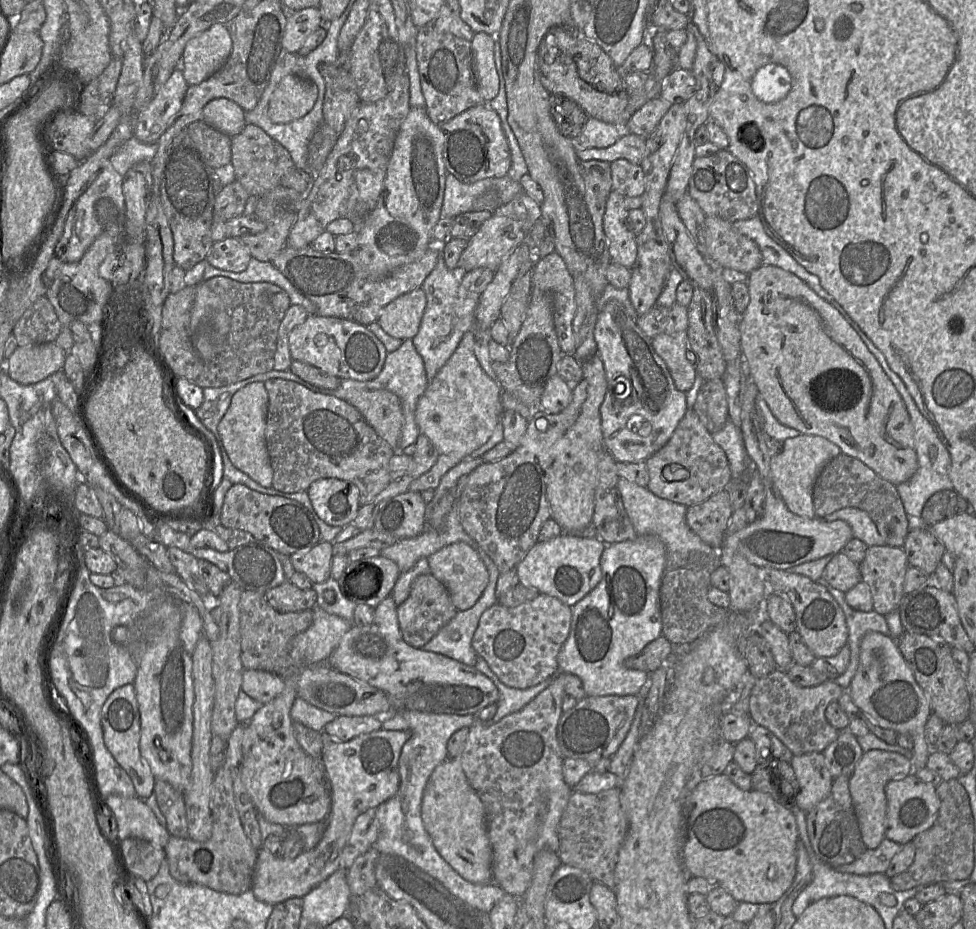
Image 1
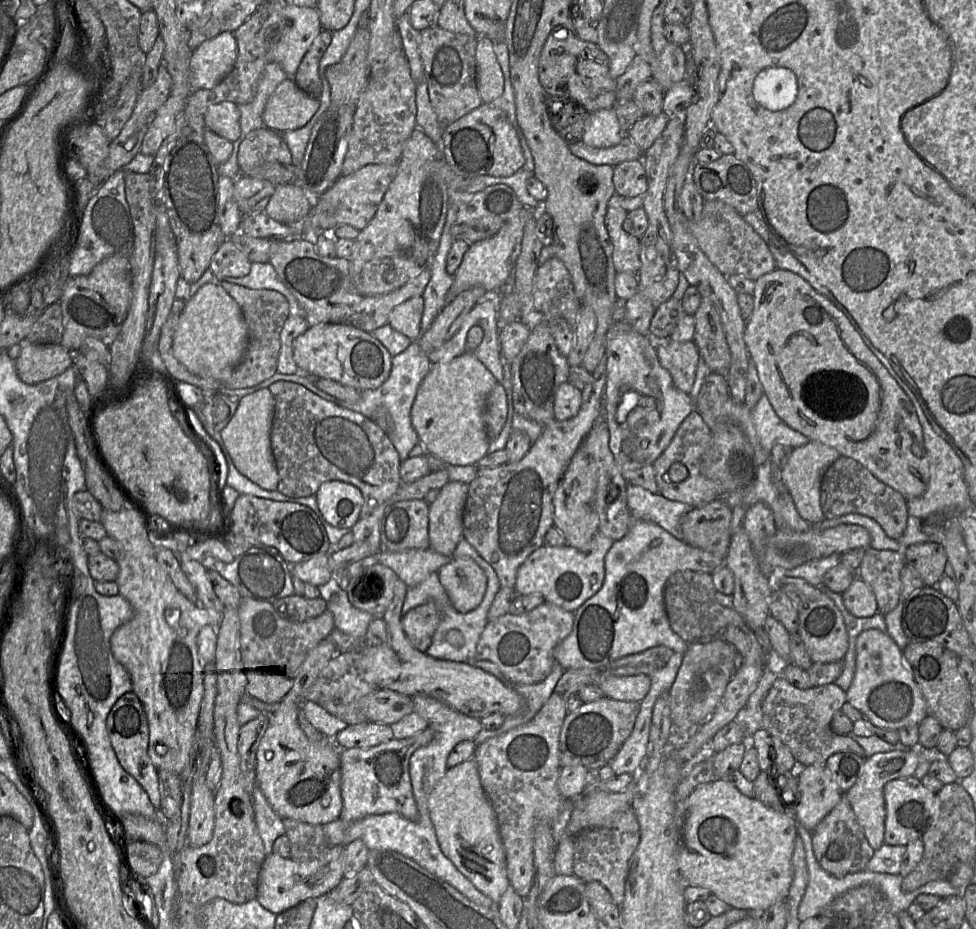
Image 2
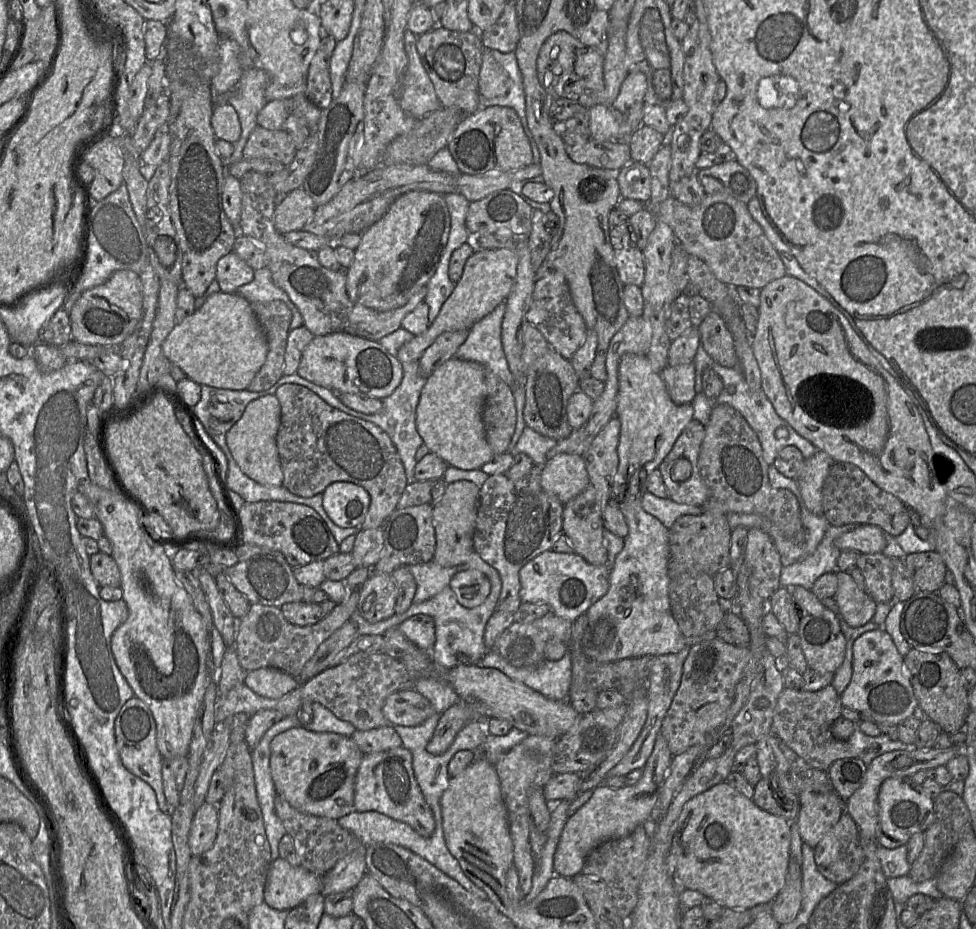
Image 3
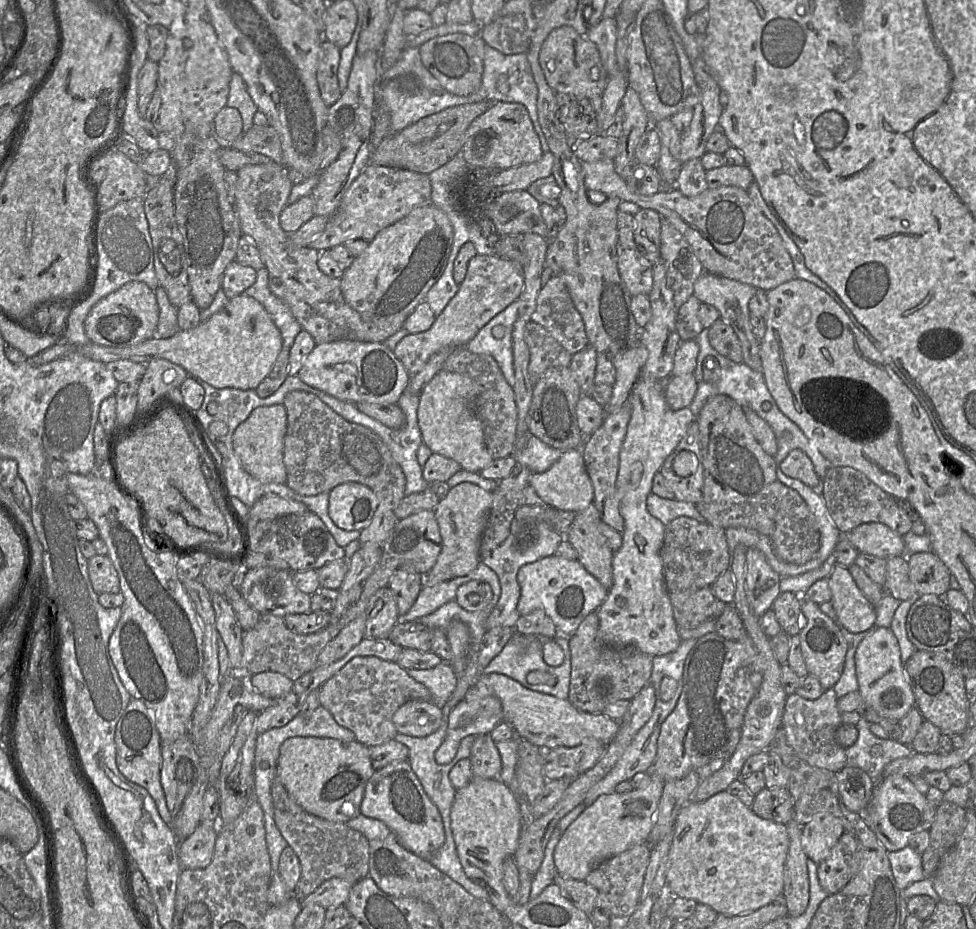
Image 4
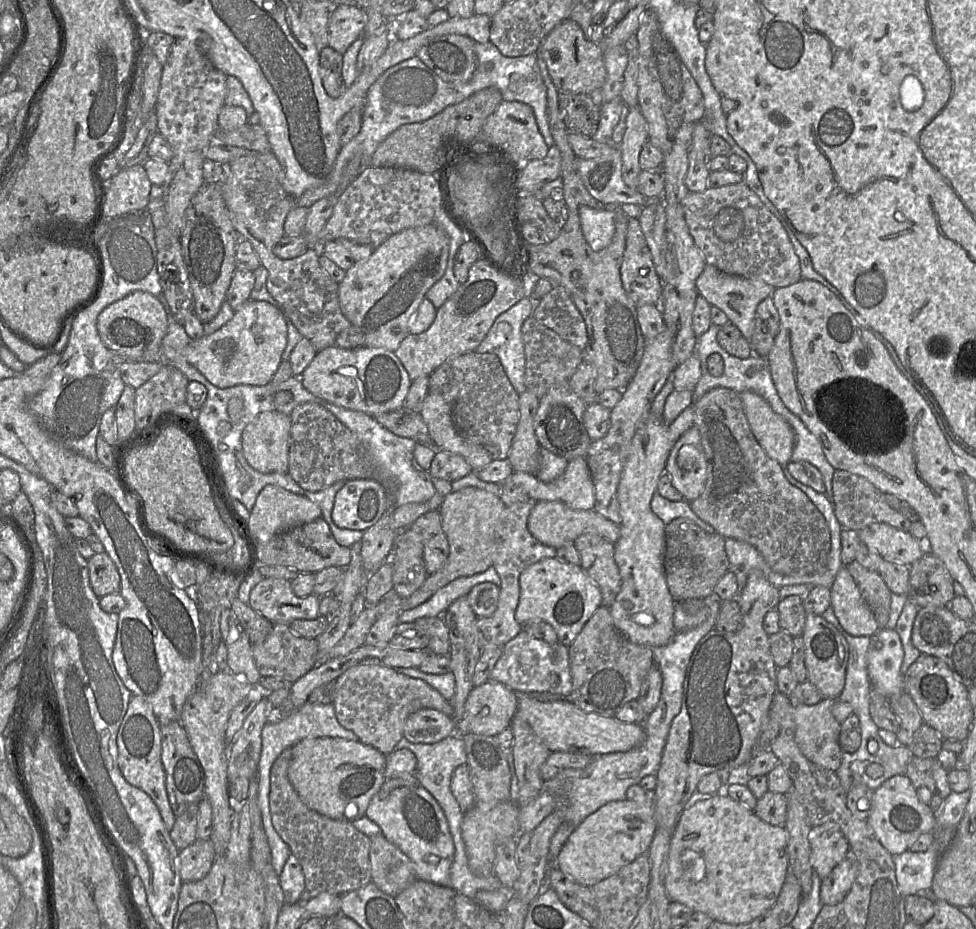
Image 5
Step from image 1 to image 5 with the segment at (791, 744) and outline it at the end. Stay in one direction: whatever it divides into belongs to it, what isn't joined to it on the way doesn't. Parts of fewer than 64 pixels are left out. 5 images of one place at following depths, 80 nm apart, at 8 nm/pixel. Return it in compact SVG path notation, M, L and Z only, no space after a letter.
M823 698L815 705L794 704L795 742L801 753L812 763L836 771L841 765L842 748L839 744L841 724L834 718L831 708L836 700Z

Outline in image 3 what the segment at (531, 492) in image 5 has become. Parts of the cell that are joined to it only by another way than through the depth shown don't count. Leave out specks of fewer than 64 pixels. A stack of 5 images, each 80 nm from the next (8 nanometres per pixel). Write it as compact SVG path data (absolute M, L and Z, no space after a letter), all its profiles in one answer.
M560 453L549 459L541 472L541 486L563 505L581 494L590 484L583 456Z

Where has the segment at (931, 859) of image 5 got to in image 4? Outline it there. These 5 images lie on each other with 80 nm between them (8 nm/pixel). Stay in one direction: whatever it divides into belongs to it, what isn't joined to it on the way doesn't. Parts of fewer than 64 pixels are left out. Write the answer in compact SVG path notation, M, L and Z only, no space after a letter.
M910 846L895 852L888 852L888 859L900 891L914 882L927 878L923 871L921 855Z

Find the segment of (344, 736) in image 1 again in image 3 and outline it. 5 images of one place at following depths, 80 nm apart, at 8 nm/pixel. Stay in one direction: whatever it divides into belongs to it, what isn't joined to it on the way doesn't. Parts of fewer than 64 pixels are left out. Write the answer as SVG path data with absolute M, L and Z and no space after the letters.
M393 725L371 730L355 730L350 736L363 754L373 754L403 746Z

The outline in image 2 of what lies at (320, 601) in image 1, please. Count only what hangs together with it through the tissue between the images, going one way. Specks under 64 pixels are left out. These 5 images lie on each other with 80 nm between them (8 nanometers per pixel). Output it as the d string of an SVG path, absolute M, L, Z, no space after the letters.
M334 576L324 585L317 587L333 614L335 628L355 638L365 638L373 616L354 607L340 582Z

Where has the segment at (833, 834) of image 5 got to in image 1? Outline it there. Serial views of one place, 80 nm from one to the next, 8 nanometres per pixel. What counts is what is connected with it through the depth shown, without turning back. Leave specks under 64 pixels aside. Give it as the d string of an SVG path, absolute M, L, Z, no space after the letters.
M820 752L795 755L790 765L798 783L794 803L806 814L829 796L833 778Z

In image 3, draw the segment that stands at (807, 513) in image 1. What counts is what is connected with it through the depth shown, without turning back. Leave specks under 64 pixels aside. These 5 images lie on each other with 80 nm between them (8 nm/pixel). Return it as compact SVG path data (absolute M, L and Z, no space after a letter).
M818 450L811 458L805 459L803 469L796 479L805 507L815 515L824 515L822 507L822 486L834 460L824 451Z

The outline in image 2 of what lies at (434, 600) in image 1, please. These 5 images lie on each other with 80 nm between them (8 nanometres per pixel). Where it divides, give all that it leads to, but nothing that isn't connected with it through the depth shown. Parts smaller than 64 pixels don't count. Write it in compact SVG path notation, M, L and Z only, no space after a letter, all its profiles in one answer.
M433 602L411 608L402 617L403 630L410 643L425 652L432 643L441 615Z

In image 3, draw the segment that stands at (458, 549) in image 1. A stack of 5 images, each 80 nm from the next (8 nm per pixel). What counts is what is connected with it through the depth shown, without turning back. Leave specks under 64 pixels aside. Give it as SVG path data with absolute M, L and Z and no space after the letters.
M475 569L457 572L452 577L449 587L454 592L458 603L468 609L481 605L491 590L487 576Z

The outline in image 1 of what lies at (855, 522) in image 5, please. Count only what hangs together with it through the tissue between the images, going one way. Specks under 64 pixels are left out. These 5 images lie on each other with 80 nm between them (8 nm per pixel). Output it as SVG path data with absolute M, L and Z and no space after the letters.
M843 453L832 459L818 476L813 489L813 504L819 518L847 507L865 511L888 546L903 547L909 532L908 515L896 486L857 458Z

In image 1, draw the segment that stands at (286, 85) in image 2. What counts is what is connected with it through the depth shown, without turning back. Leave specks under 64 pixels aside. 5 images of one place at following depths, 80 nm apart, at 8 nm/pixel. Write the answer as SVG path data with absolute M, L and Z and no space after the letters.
M288 74L280 80L271 96L269 117L277 124L298 120L312 110L317 96L317 86L313 81Z

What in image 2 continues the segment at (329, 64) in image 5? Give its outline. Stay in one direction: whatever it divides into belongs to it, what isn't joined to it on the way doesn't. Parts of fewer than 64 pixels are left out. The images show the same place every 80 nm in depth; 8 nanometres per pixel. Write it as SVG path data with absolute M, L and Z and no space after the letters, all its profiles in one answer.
M322 29L304 55L294 78L295 83L302 91L318 100L320 100L322 93L319 65L331 40L332 32Z

